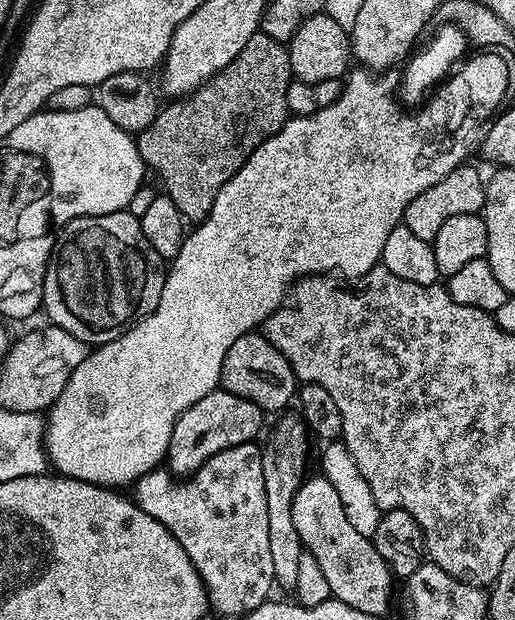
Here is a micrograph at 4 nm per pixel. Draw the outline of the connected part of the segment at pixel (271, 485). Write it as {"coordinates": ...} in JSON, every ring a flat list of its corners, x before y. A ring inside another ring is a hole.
{"coordinates":[[281,416,271,437,270,451,263,452,263,483,266,486,267,518,269,520,270,556,273,558,275,582,280,586,295,588,298,579,299,556,304,552,293,519,293,497,304,480,307,471,306,451,310,435,301,418],[286,416,286,417,284,417]]}

